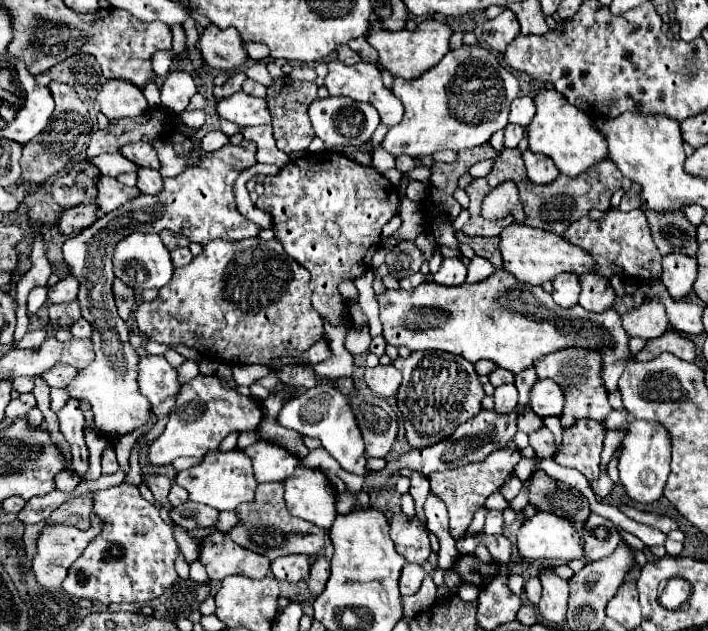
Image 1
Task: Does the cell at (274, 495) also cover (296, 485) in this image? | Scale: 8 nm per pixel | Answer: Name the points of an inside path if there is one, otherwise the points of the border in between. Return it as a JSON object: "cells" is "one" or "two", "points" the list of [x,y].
{"cells":"two","points":[[283,483],[285,489],[284,499],[288,511],[294,517],[299,517],[304,521],[309,521],[310,523],[317,525],[319,528],[328,531]]}

